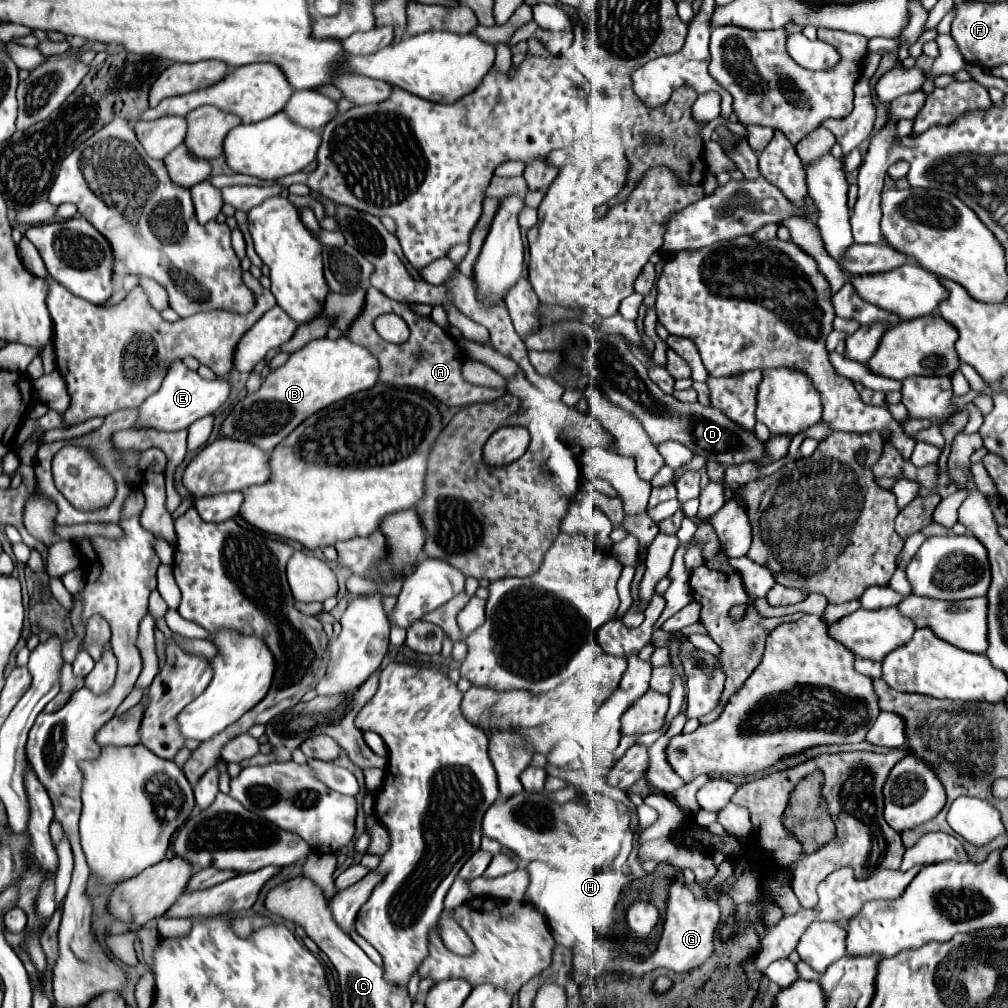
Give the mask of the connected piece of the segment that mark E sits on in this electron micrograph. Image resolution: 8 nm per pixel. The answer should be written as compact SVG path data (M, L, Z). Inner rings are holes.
M174 360L168 368L168 374L166 374L160 390L156 394L152 394L150 398L146 398L146 402L140 406L140 424L136 424L136 428L152 426L156 430L166 430L166 432L184 430L198 418L214 414L228 400L230 392L232 392L230 380L200 378L200 374L194 370L188 370L182 364L182 360Z

